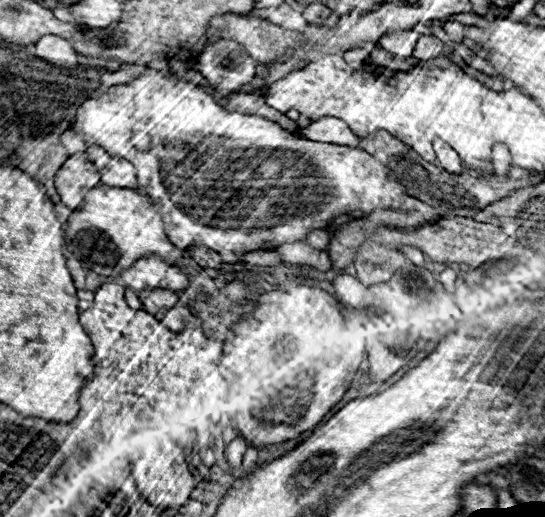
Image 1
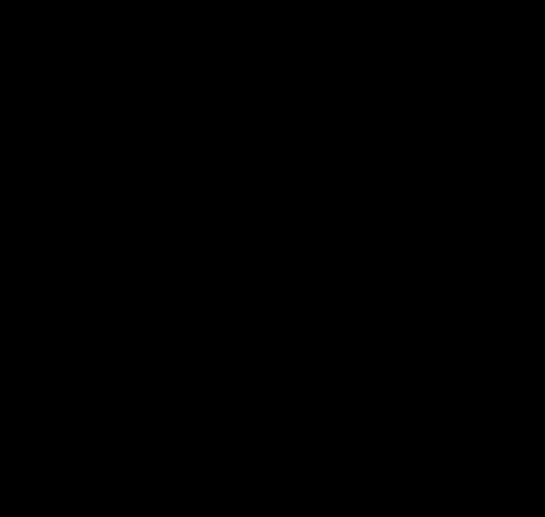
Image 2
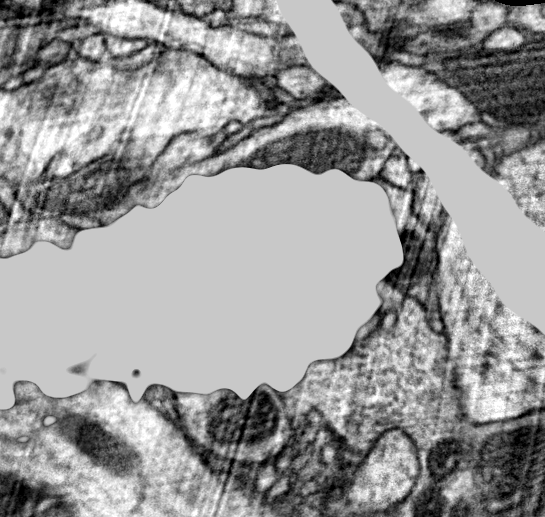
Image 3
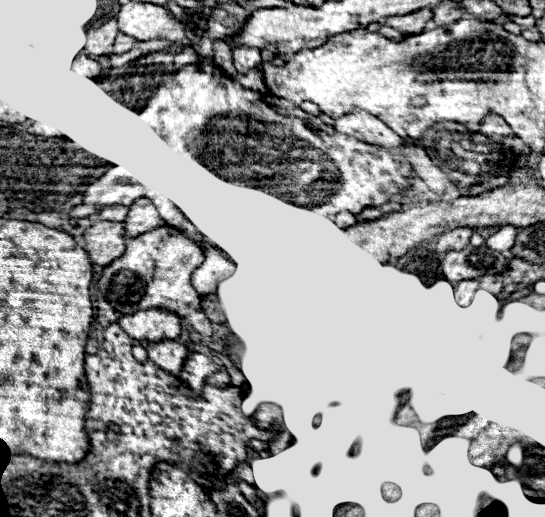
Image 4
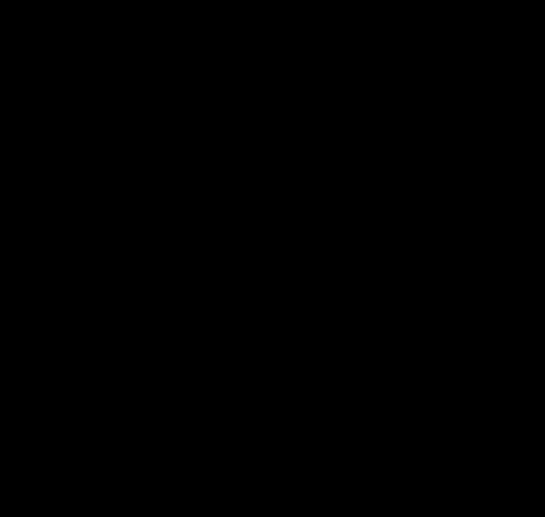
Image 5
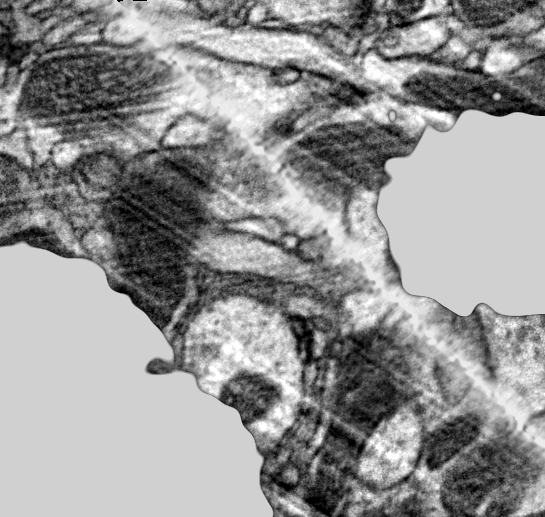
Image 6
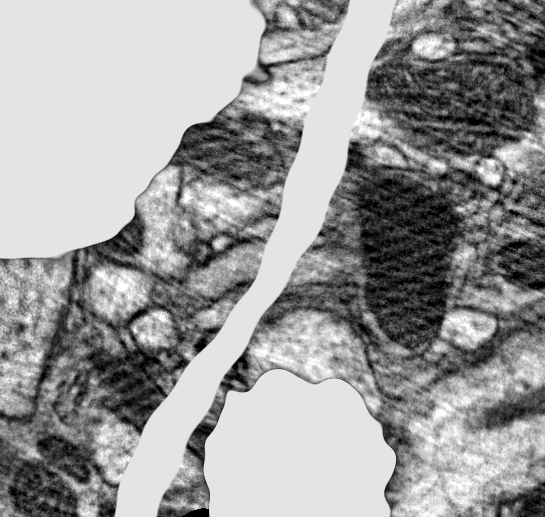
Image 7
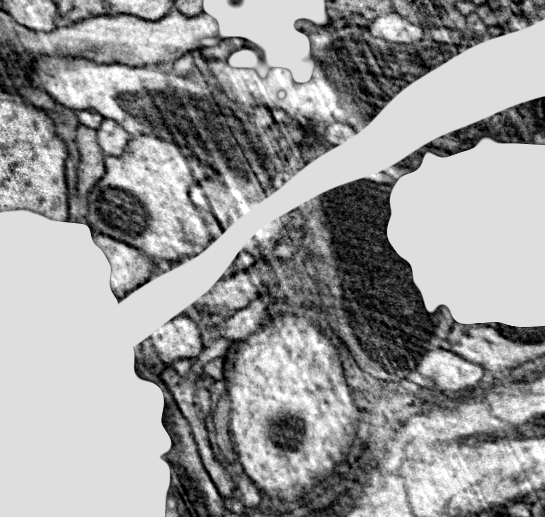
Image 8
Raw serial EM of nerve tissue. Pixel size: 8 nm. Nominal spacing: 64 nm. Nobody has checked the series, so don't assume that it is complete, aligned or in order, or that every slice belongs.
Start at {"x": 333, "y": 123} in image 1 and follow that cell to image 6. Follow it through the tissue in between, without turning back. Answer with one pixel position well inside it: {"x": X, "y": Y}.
{"x": 188, "y": 131}

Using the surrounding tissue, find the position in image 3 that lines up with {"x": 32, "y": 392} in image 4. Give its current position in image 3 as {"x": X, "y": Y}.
{"x": 507, "y": 366}

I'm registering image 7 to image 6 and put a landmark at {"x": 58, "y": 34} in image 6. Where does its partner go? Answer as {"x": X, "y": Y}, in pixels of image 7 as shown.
{"x": 496, "y": 38}

